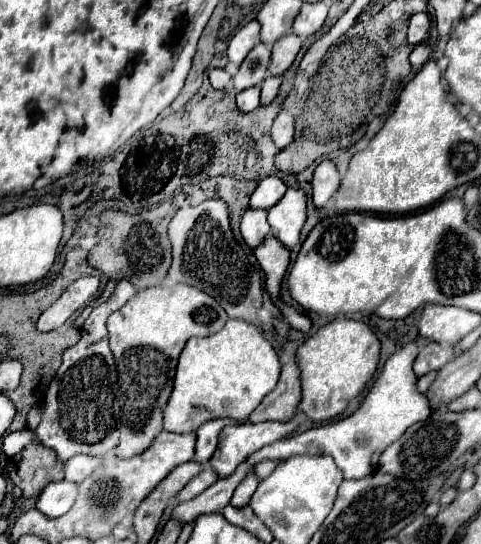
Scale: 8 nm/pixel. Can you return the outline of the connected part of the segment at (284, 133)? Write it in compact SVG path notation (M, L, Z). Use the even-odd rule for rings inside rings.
M280 111L278 117L274 119L270 135L272 135L272 141L278 149L284 149L286 145L290 145L292 137L294 137L294 117L292 117L292 113Z

